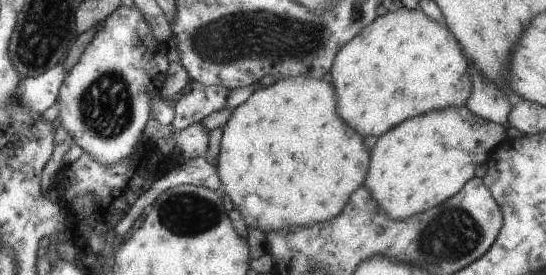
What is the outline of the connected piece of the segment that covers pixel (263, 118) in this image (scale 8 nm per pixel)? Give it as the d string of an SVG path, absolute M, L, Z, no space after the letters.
M295 76L275 80L268 87L257 86L243 103L232 109L230 117L222 127L218 160L215 167L222 183L221 194L226 198L229 207L233 206L240 212L247 227L259 229L266 234L281 228L298 228L331 219L341 213L349 195L364 183L370 153L363 144L363 138L359 137L355 131L351 131L351 127L347 127L342 119L337 119L335 96L335 90L331 83L325 83L321 79Z

